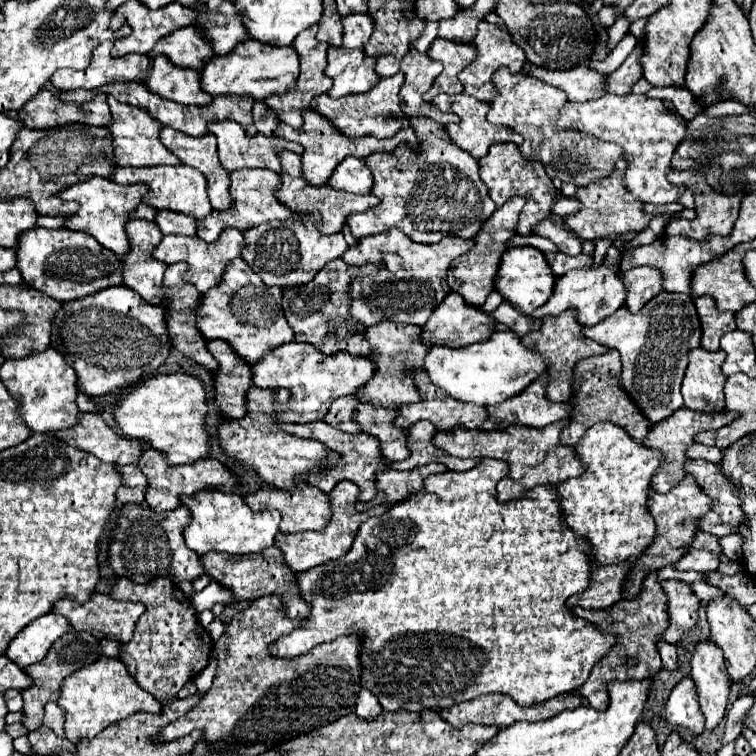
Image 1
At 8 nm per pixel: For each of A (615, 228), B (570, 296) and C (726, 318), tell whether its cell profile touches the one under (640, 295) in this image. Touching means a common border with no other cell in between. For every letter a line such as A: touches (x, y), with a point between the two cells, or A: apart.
A: apart
B: touches (625, 286)
C: apart

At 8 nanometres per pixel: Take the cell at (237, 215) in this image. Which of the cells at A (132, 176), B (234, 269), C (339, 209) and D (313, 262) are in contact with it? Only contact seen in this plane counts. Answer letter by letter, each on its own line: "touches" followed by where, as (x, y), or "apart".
A: touches (207, 215)
B: apart
C: touches (282, 201)
D: touches (275, 219)

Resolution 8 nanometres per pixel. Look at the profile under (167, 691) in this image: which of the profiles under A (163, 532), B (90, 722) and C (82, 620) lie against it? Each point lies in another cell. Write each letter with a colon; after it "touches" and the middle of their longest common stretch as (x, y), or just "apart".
A: touches (148, 581)
B: touches (138, 683)
C: touches (138, 618)

